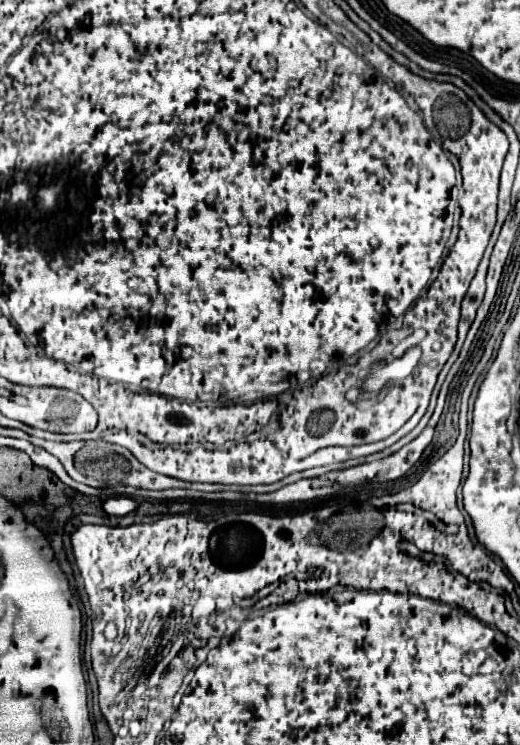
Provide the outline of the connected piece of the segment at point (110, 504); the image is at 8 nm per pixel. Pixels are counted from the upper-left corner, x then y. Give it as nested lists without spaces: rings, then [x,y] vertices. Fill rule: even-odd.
[[[114,496],[104,502],[104,512],[112,516],[126,516],[138,508],[138,502],[128,496]]]

